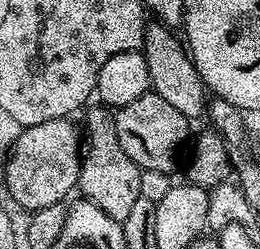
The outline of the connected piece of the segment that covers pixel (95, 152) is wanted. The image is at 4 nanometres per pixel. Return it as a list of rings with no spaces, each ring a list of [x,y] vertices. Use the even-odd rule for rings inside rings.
[[[96,104],[83,115],[82,121],[82,157],[80,159],[80,180],[78,190],[87,201],[93,202],[106,216],[123,224],[126,216],[140,197],[139,182],[141,169],[122,152],[122,144],[118,144],[118,132],[113,115],[103,105]],[[89,113],[89,114],[88,114]],[[108,113],[108,114],[107,114]],[[88,114],[88,115],[87,115]]]

